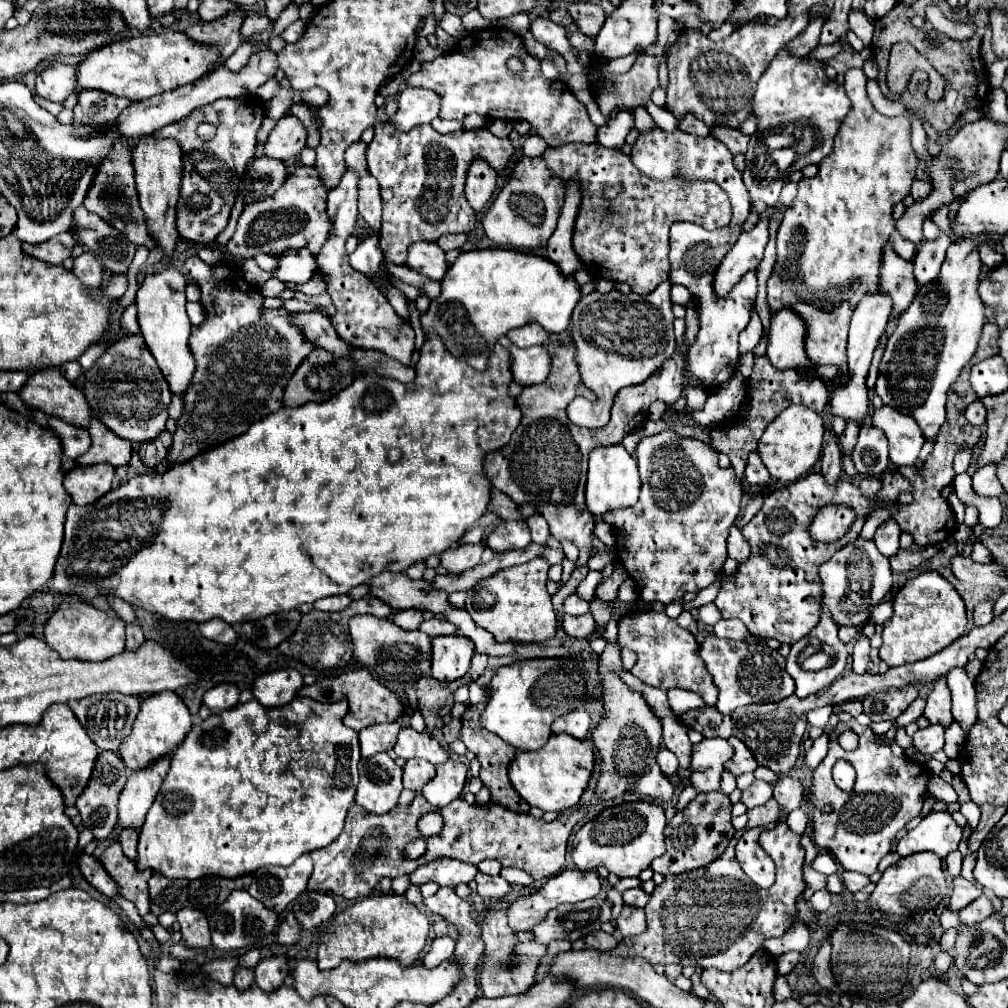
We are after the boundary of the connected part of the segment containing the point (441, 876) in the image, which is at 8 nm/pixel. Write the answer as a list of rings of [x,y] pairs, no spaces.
[[[442,857],[442,859],[434,859],[430,863],[420,865],[410,875],[410,883],[422,885],[422,883],[434,881],[440,887],[456,887],[458,883],[470,883],[476,877],[476,873],[478,869],[472,863],[462,863],[458,859]]]

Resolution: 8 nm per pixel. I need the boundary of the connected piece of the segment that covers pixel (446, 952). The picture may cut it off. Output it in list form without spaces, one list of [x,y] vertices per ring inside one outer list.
[[[442,936],[440,939],[432,941],[432,949],[426,953],[424,963],[426,967],[438,967],[438,963],[450,959],[454,953],[455,942],[449,936]]]

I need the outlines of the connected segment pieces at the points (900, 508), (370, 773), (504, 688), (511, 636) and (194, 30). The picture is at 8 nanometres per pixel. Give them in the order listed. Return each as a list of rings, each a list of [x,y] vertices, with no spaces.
[[[966,365],[964,367],[962,375],[958,377],[958,381],[954,383],[954,387],[950,389],[948,403],[946,403],[946,409],[948,409],[946,423],[940,427],[940,433],[936,435],[936,447],[928,455],[928,459],[924,461],[922,469],[916,469],[916,467],[898,467],[900,475],[904,475],[912,483],[912,497],[914,497],[914,501],[910,505],[902,505],[898,501],[884,501],[884,503],[876,503],[876,507],[870,511],[870,515],[872,515],[876,509],[890,509],[892,511],[892,517],[898,521],[900,529],[904,533],[910,533],[914,537],[914,543],[920,545],[920,547],[936,545],[936,543],[952,537],[954,531],[956,531],[956,525],[958,525],[950,503],[940,497],[940,491],[942,491],[944,485],[950,485],[954,481],[954,477],[956,477],[956,473],[952,469],[952,459],[954,459],[956,449],[962,447],[962,445],[966,445],[966,443],[976,443],[982,437],[980,427],[974,427],[974,425],[970,425],[964,419],[966,407],[972,401],[978,399],[978,395],[974,393],[974,389],[970,387],[970,381],[968,381],[970,367],[972,365]]]
[[[388,753],[362,759],[358,769],[360,783],[356,805],[374,815],[390,811],[398,803],[398,795],[402,791],[402,769],[388,757]]]
[[[528,659],[500,667],[490,681],[490,699],[480,725],[522,751],[542,749],[556,717],[576,709],[584,695],[584,671],[576,659]]]
[[[538,557],[534,561],[498,571],[466,593],[466,611],[500,643],[542,643],[546,639],[552,639],[556,635],[556,613],[546,591],[548,569],[548,561],[544,557]]]
[[[236,9],[218,21],[200,21],[188,27],[184,33],[194,39],[194,43],[216,45],[218,51],[222,51],[222,61],[226,61],[240,45],[240,25],[244,21],[244,15],[244,9]]]

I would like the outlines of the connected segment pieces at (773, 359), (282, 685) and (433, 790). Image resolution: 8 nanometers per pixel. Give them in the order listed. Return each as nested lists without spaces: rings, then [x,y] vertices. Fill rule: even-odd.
[[[782,309],[774,313],[766,357],[776,369],[810,365],[804,353],[804,333],[806,325],[792,309]]]
[[[282,669],[266,673],[254,681],[254,697],[264,707],[284,707],[298,697],[303,676],[296,669]]]
[[[450,757],[446,763],[436,765],[436,777],[422,789],[426,801],[434,807],[444,807],[450,801],[458,799],[466,781],[466,773],[466,765],[456,757]]]

